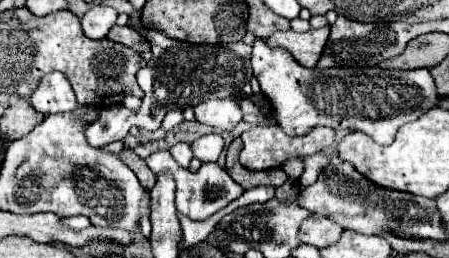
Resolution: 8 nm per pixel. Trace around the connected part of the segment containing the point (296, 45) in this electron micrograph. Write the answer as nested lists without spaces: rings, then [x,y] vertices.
[[[329,27],[323,29],[309,29],[305,33],[297,33],[293,29],[289,31],[277,31],[273,33],[265,43],[269,47],[283,47],[287,49],[297,63],[303,67],[315,67],[315,63],[321,57],[321,51],[327,43]]]

